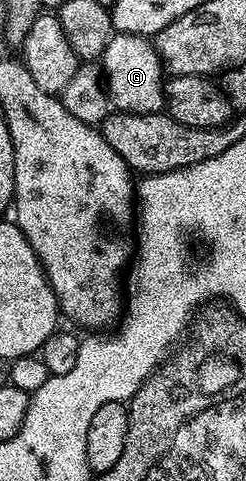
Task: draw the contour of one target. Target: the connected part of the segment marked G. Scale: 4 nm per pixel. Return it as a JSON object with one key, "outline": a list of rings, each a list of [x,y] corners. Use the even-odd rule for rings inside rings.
{"outline":[[[114,34],[105,47],[103,63],[107,68],[107,90],[116,110],[140,115],[155,115],[166,110],[165,89],[161,79],[163,64],[154,44],[146,36]]]}

